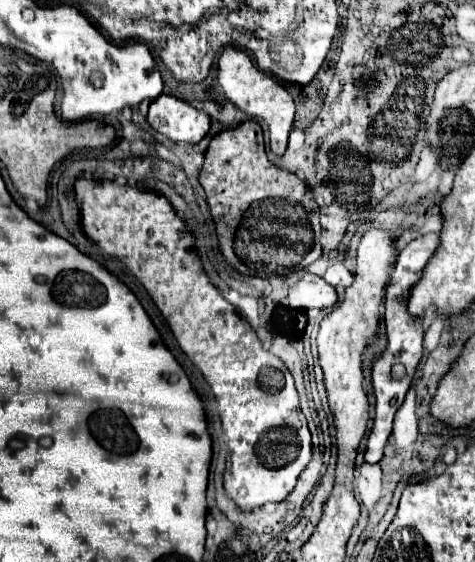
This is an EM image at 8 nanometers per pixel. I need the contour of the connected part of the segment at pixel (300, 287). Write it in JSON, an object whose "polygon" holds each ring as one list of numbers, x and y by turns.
{"polygon":[[303,275,289,291,293,309,329,309,337,303,335,289,317,275]]}

